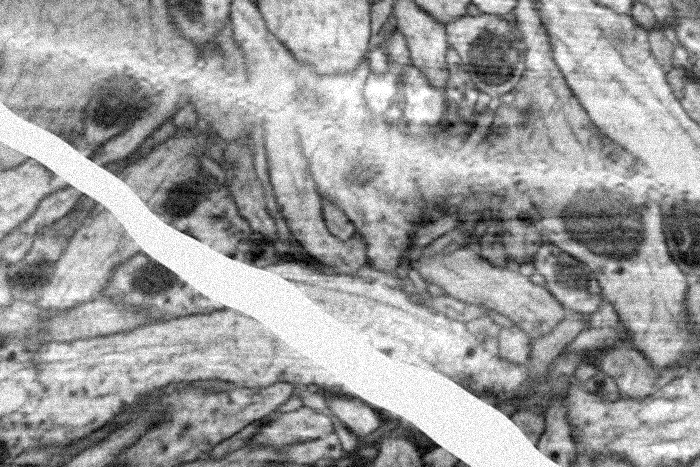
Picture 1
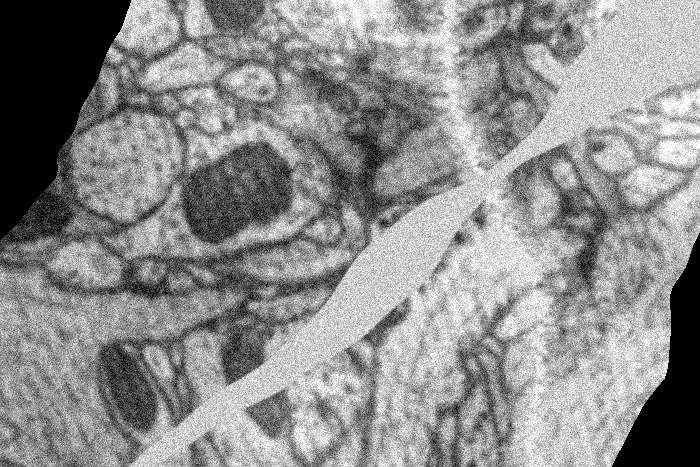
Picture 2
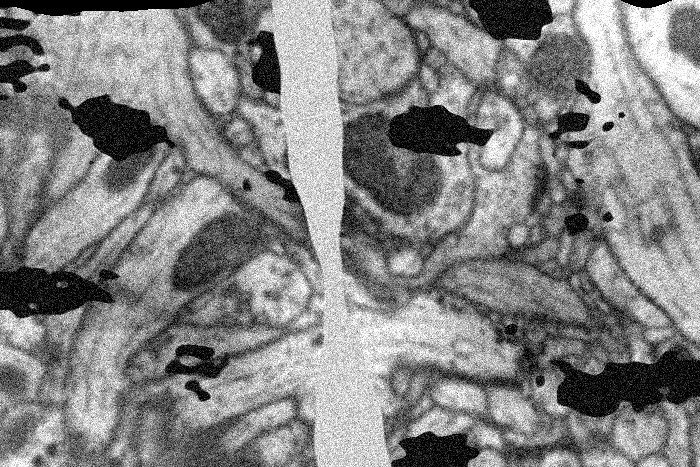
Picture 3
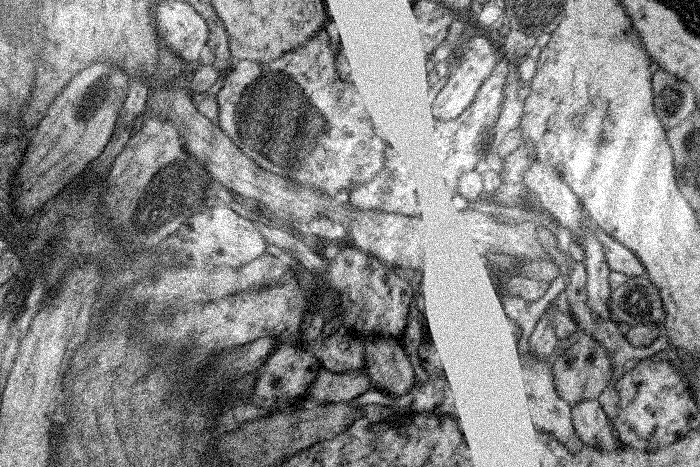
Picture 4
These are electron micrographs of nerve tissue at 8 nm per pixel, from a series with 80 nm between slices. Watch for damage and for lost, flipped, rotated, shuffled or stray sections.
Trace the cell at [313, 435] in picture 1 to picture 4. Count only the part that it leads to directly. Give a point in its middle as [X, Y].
[325, 389]

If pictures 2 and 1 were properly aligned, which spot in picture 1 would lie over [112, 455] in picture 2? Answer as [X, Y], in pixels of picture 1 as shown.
[61, 96]

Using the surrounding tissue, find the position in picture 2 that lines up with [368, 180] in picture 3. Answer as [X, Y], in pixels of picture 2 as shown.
[238, 225]

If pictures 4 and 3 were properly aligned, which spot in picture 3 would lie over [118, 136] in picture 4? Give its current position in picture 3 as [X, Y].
[159, 188]

